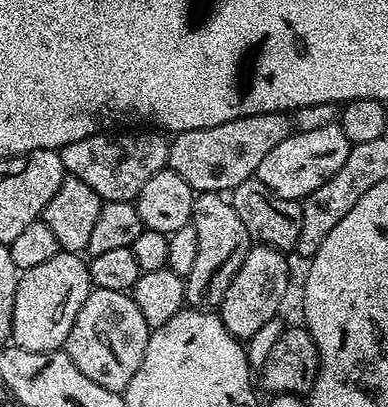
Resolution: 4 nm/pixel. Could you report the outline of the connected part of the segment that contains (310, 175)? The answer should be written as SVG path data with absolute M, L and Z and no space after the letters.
M337 124L312 131L292 132L285 140L281 140L281 144L277 144L277 148L265 155L255 177L265 184L265 188L277 192L277 196L302 200L321 188L321 184L325 184L325 180L329 180L329 176L333 176L341 164L345 164L351 147L345 132Z

